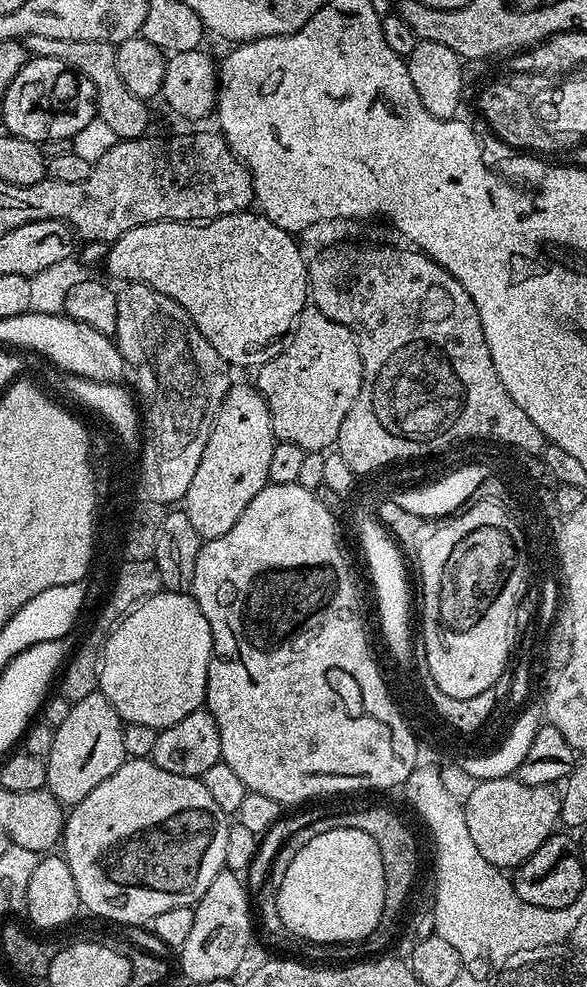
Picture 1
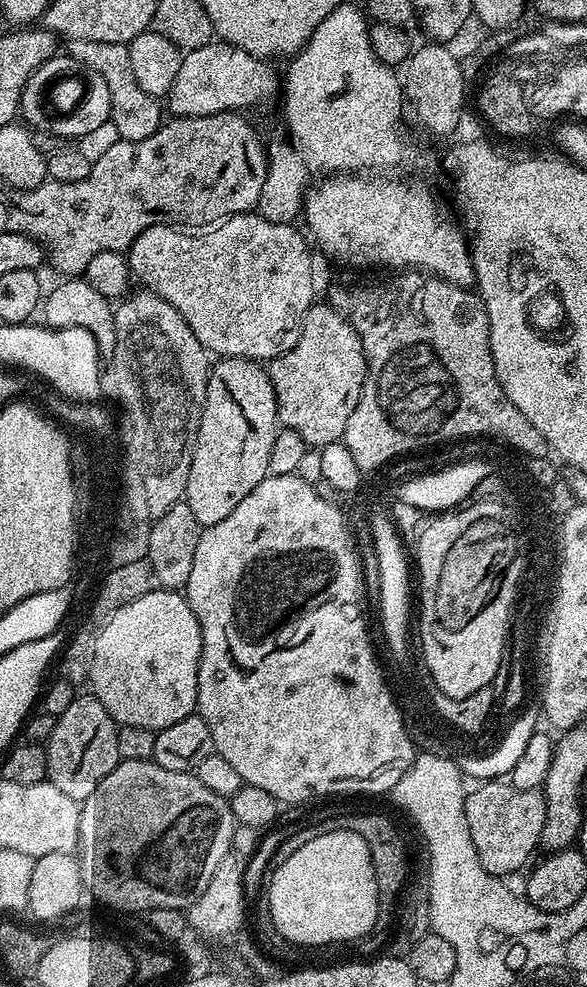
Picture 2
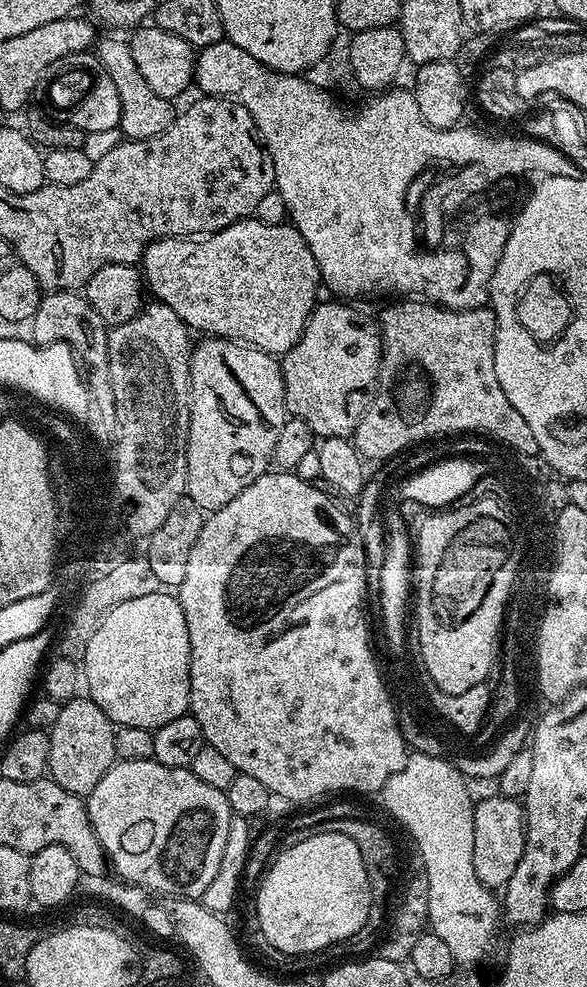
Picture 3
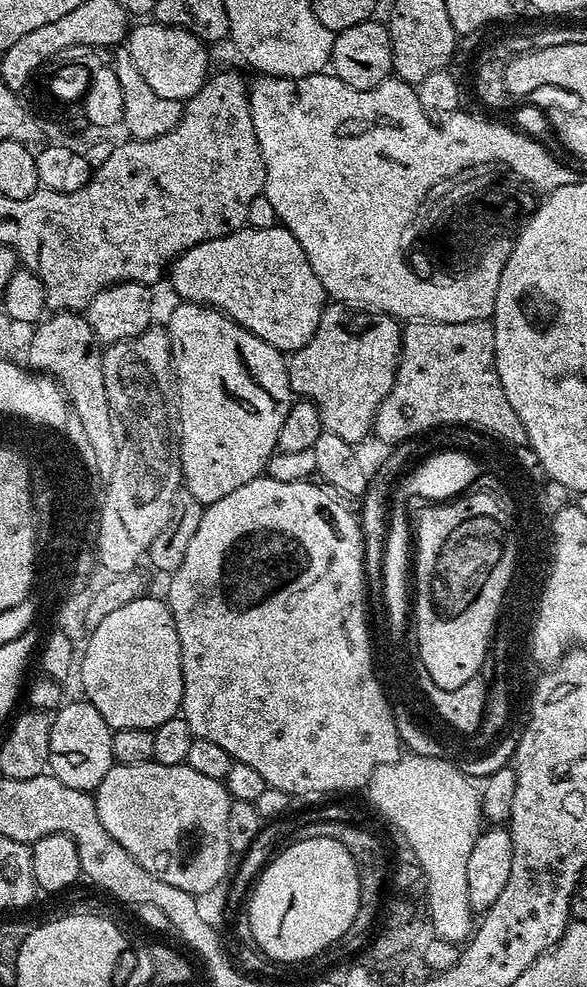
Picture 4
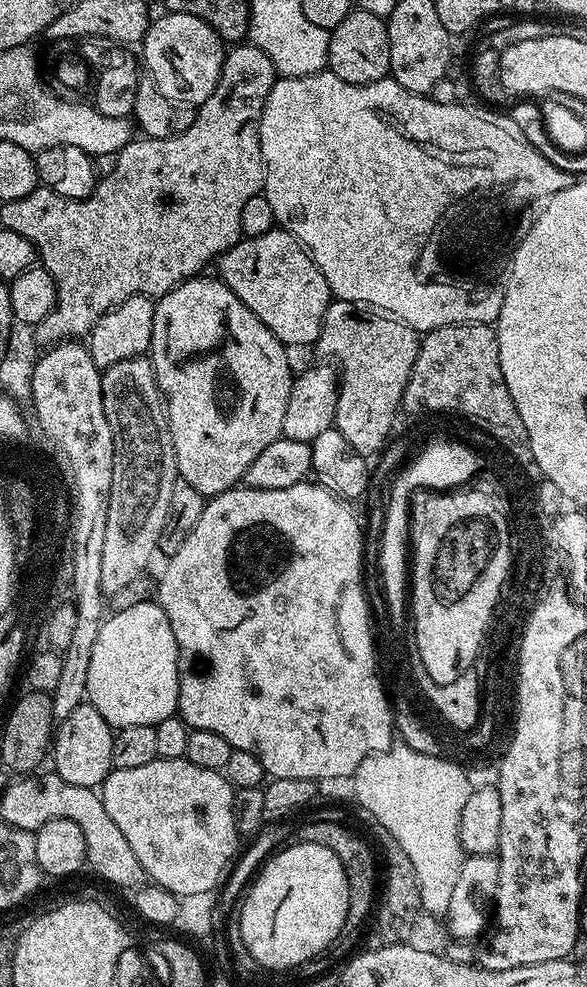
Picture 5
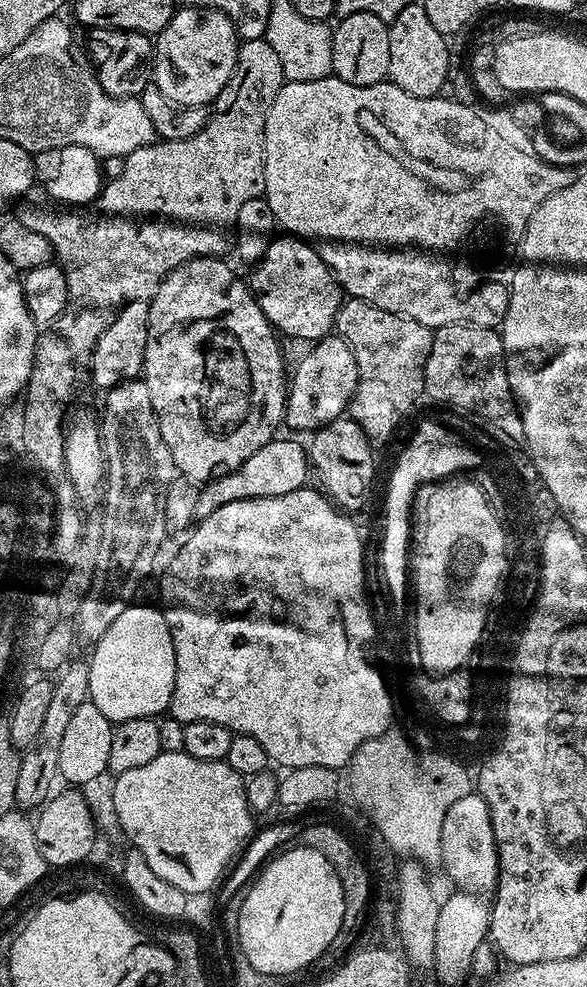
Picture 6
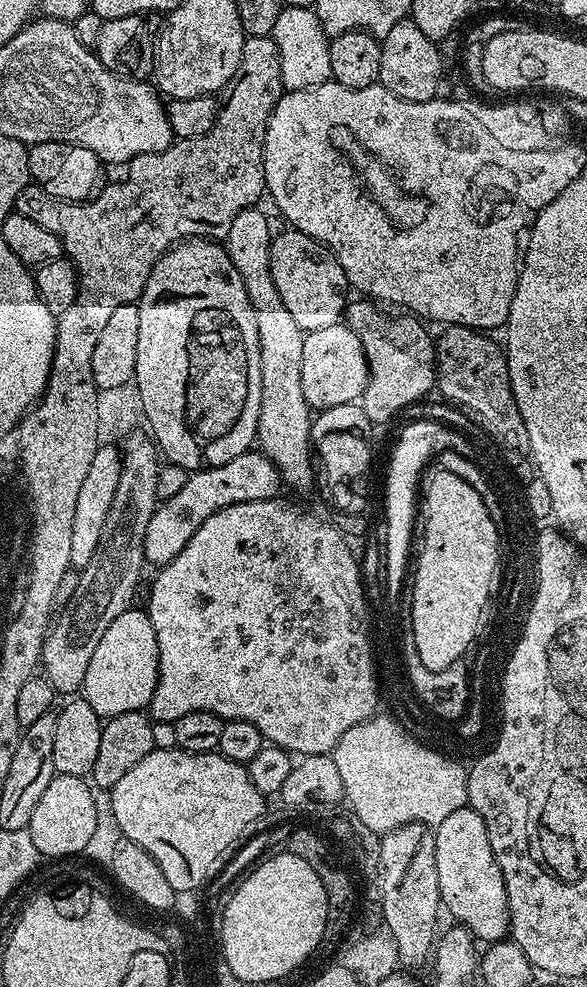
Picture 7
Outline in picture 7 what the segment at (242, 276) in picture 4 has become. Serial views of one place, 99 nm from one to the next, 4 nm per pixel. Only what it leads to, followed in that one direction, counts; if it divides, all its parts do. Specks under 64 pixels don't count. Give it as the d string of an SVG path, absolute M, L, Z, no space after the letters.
M295 230L287 231L277 231L270 246L270 274L286 310L290 310L294 322L305 334L341 323L350 303L350 285L338 258L314 238Z

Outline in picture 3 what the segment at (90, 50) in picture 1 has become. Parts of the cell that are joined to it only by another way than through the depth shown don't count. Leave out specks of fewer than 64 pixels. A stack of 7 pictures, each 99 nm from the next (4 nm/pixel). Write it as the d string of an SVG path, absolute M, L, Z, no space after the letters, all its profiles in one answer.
M116 34L104 35L97 39L94 45L94 55L99 67L104 68L106 74L110 74L110 79L113 80L114 87L118 90L118 99L122 102L120 131L129 140L145 140L162 134L162 130L166 130L172 125L173 101L162 98L158 94L154 94L154 90L150 90L146 78L142 78L142 73L138 71L138 66L134 66L132 50L127 39L119 40L116 37L119 35Z

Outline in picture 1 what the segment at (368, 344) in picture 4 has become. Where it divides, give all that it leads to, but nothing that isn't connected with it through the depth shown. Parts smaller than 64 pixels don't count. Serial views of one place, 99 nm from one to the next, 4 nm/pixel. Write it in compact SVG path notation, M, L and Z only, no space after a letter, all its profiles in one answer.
M306 306L300 311L296 327L287 337L283 350L270 358L270 362L259 365L257 372L260 373L254 379L254 386L264 395L277 441L294 442L294 446L302 446L304 452L324 452L335 445L342 422L346 422L346 414L350 414L350 406L354 406L354 398L358 398L364 377L354 334L336 320L326 318L315 306Z

